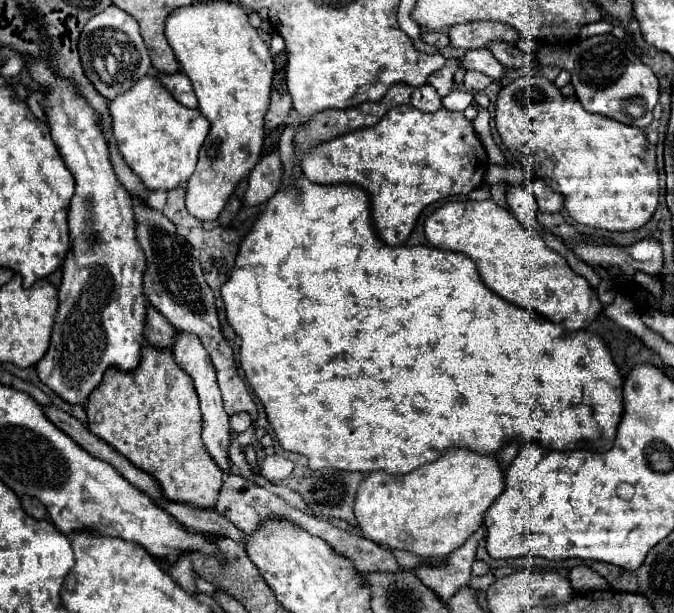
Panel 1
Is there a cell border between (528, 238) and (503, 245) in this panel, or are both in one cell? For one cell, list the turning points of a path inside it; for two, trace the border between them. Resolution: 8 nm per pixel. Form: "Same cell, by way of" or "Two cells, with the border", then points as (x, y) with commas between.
Same cell, by way of (516, 248)

